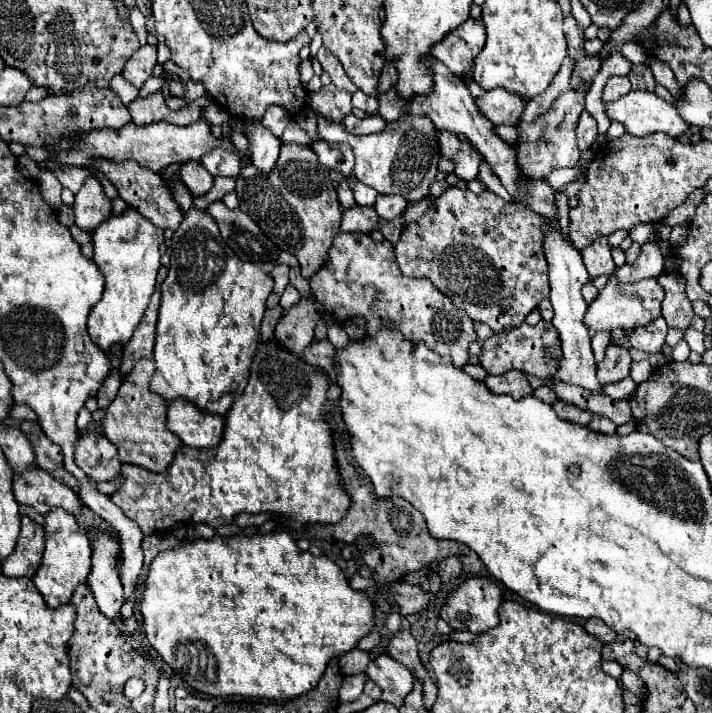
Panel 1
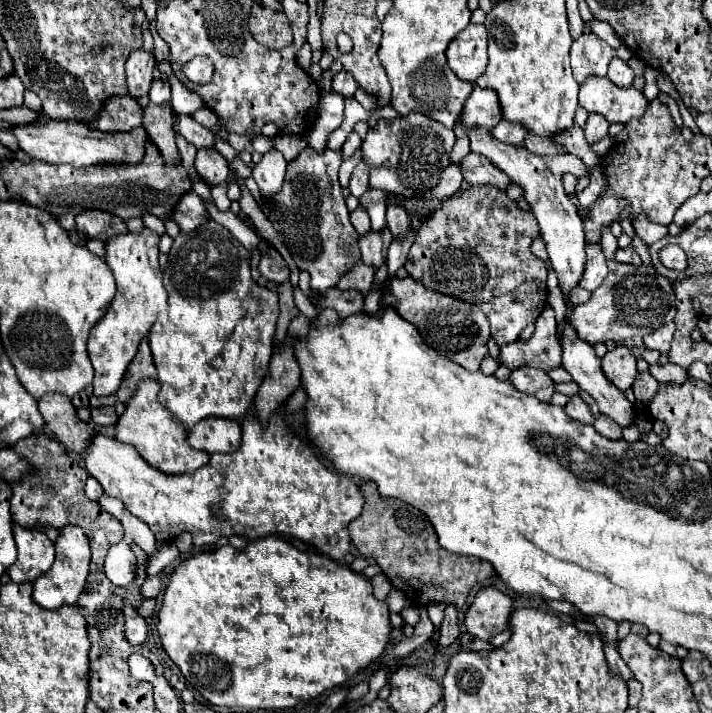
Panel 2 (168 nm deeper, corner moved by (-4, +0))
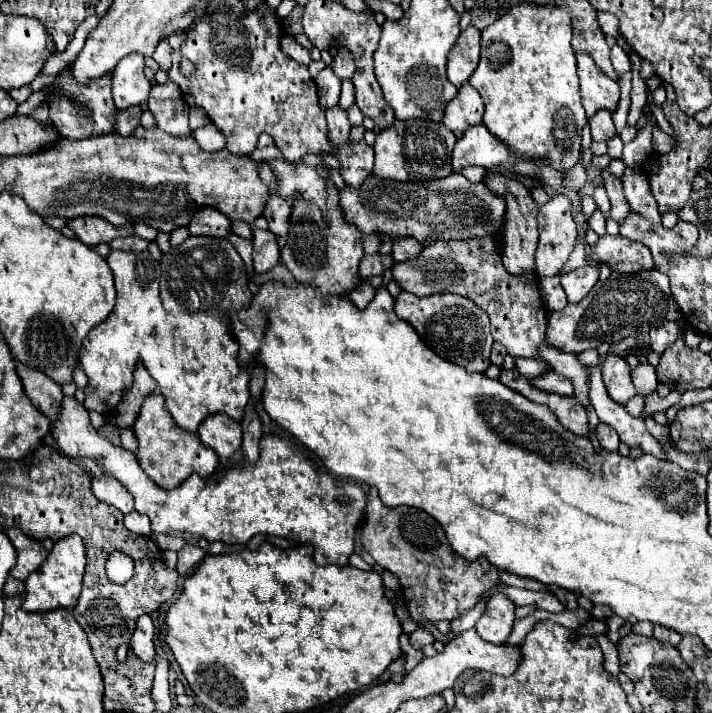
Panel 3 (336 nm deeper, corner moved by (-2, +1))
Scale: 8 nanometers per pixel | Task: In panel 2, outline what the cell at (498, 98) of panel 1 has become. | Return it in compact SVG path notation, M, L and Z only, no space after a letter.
M473 85L473 93L467 97L467 101L463 105L459 123L463 127L493 129L499 121L501 121L501 109L499 109L497 93L491 89L481 89L481 87Z

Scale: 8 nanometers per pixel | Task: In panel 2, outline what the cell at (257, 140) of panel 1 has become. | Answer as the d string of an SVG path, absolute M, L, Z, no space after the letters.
M269 151L261 157L261 161L253 167L253 179L257 181L263 199L273 199L279 191L279 187L283 185L285 179L285 171L287 171L287 161L279 151Z

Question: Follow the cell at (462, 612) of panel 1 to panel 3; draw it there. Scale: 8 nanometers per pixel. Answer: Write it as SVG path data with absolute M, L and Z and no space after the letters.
M505 594L491 596L485 604L485 612L475 624L477 634L491 644L505 642L505 638L511 634L511 626L515 620L513 610L515 610L515 604Z

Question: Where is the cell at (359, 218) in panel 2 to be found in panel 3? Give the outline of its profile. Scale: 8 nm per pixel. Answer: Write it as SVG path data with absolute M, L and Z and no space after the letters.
M363 235L362 245L363 251L366 255L372 255L380 249L383 243L373 235Z

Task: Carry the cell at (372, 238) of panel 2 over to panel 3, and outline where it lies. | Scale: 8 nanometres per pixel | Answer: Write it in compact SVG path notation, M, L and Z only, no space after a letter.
M373 254L373 256L363 256L359 262L359 274L363 278L367 276L381 276L383 270L393 266L393 258L389 254Z

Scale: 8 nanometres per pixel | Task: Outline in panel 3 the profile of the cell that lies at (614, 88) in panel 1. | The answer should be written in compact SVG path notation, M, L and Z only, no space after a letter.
M615 44L615 46L611 48L611 64L613 64L613 68L615 68L615 72L617 72L619 76L625 74L625 72L629 70L629 66L631 66L625 50L623 50L619 44Z

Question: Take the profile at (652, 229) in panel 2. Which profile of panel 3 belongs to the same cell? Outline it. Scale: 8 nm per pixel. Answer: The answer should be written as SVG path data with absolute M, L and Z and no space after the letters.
M625 168L625 174L621 180L623 180L625 198L627 198L629 206L633 208L633 212L639 214L641 218L649 220L651 224L659 224L661 214L657 210L657 202L653 200L653 194L649 192L649 184L645 180L645 174L641 170Z

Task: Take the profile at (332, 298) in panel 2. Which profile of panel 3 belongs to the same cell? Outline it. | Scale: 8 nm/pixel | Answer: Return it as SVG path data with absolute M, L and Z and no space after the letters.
M365 284L365 288L363 288L363 286L357 286L355 290L349 292L349 300L351 300L359 310L363 310L363 308L373 300L373 296L375 296L375 288L371 288L369 284Z

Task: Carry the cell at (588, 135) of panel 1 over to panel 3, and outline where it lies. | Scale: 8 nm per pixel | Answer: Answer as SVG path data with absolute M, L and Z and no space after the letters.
M599 110L599 112L589 120L589 126L591 126L591 136L593 136L593 140L609 140L611 136L615 136L615 126L613 126L611 114L605 112L605 110Z

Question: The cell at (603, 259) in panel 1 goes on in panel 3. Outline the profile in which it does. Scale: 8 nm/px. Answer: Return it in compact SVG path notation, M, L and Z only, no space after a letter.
M589 262L589 264L573 270L571 274L563 276L561 286L567 292L569 302L579 302L589 294L589 290L597 284L597 280L599 280L599 266Z

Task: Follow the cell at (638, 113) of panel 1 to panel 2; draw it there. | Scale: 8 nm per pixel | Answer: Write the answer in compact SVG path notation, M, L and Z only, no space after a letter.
M587 77L581 85L579 85L579 103L587 113L599 113L603 115L609 123L627 123L633 117L641 117L645 113L647 107L647 99L641 91L637 91L635 87L617 87L613 85L607 77Z

